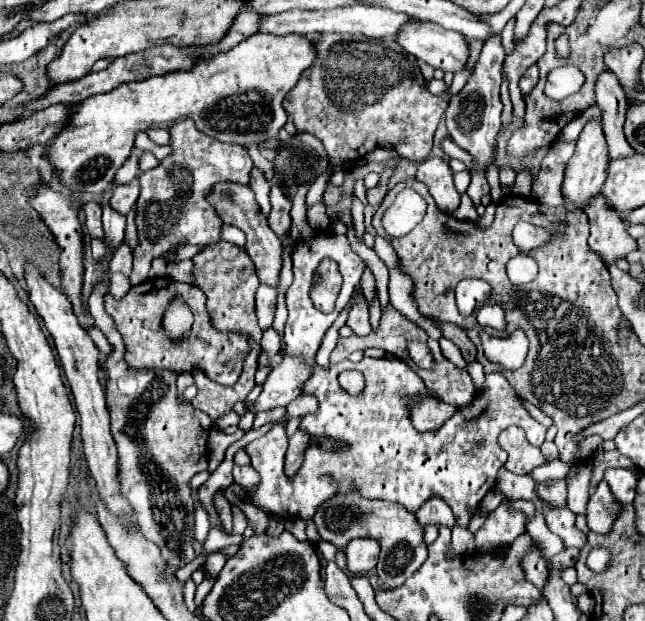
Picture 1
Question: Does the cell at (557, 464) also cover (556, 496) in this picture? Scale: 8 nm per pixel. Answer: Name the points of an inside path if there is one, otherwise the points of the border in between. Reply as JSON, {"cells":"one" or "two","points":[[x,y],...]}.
{"cells":"two","points":[[538,483],[552,482],[554,481],[554,479],[566,479]]}

